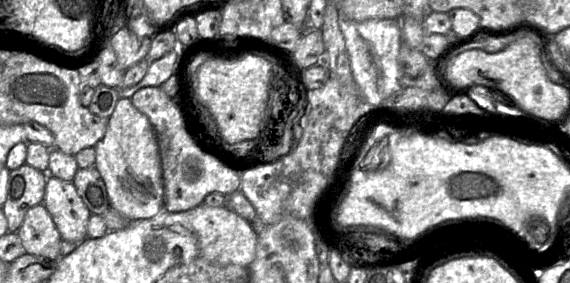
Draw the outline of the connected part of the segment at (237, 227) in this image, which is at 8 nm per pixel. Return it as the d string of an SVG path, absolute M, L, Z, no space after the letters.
M200 205L187 211L199 247L199 256L212 264L249 267L256 257L258 232L244 218L227 206Z

